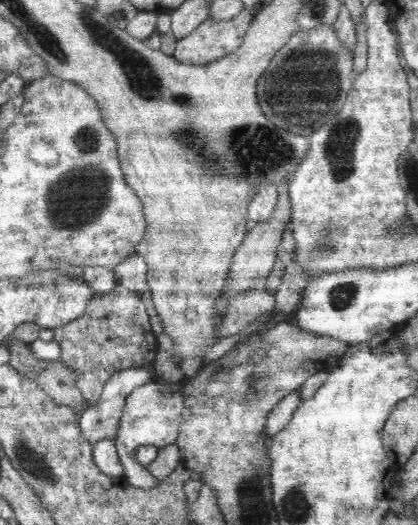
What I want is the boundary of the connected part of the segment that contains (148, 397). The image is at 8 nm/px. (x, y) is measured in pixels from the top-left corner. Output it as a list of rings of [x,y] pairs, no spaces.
[[[151,381],[129,393],[115,439],[119,458],[124,466],[124,475],[131,486],[143,490],[153,490],[159,486],[160,480],[151,474],[148,467],[134,459],[134,452],[140,446],[164,447],[175,443],[180,433],[183,410],[181,387],[174,383]]]

